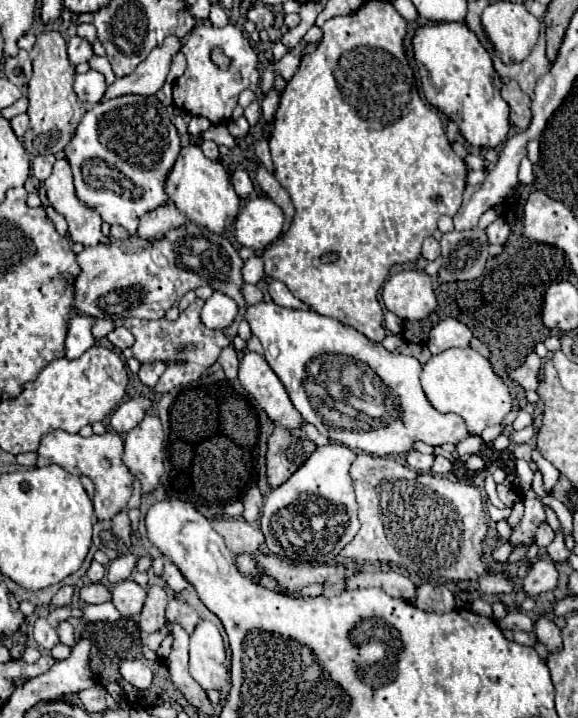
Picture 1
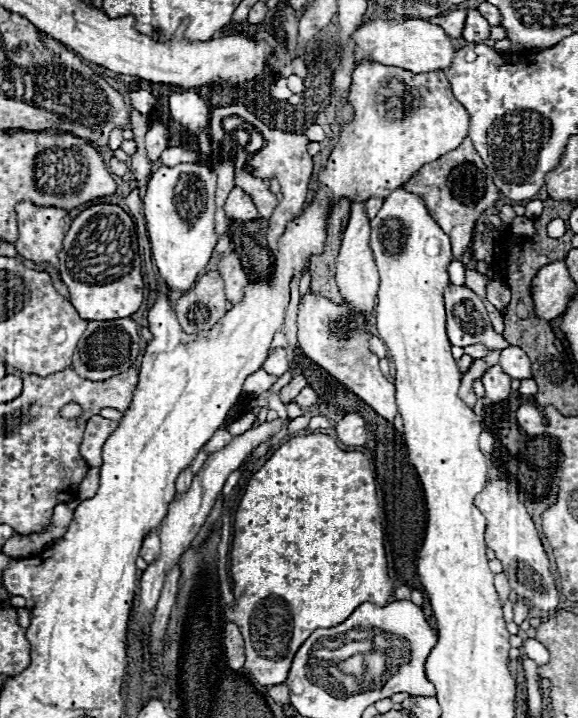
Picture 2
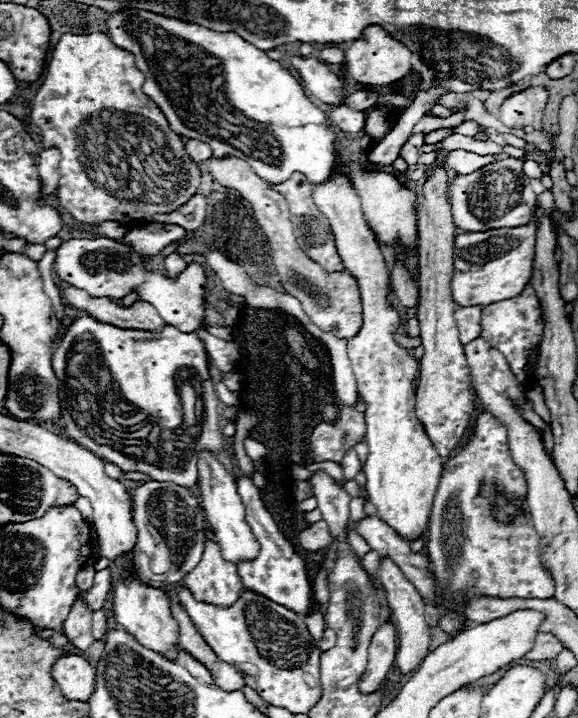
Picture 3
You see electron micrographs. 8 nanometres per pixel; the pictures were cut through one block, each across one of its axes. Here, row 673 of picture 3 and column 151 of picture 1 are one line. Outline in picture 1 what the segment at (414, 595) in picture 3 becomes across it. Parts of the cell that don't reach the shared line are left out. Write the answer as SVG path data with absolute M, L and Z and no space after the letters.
M146 396L130 398L116 408L116 412L112 414L110 424L118 434L126 434L140 424L140 420L150 412L150 408L152 408L150 398L146 398Z

